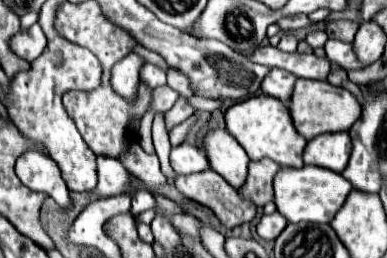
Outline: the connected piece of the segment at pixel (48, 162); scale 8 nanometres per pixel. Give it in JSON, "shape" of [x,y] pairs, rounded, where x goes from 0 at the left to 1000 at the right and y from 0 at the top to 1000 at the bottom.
{"shape":[[[72,578],[47,609],[41,678],[72,733],[129,756],[155,802],[181,802],[181,740],[160,694],[155,647],[140,616],[103,593],[98,578]]]}

